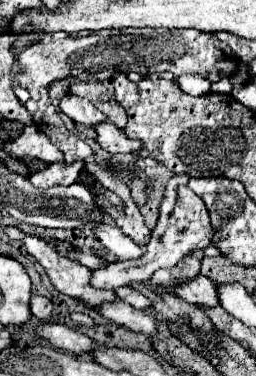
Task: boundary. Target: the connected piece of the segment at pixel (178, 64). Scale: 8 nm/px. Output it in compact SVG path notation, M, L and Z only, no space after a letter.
M102 29L86 37L72 37L64 31L56 31L56 33L46 33L40 43L24 49L16 57L16 67L18 67L16 81L20 83L20 87L30 91L26 109L32 115L34 125L50 137L50 141L66 155L66 165L70 165L74 161L96 163L98 159L86 141L82 141L78 135L66 129L58 109L54 109L48 95L48 87L54 81L66 77L78 77L78 75L116 75L130 71L142 73L144 77L152 77L162 71L172 71L174 77L194 73L214 83L222 77L230 77L230 71L234 71L234 67L238 65L240 65L238 57L230 51L230 47L226 57L226 51L218 45L214 33L204 33L196 29L174 29L174 31Z

